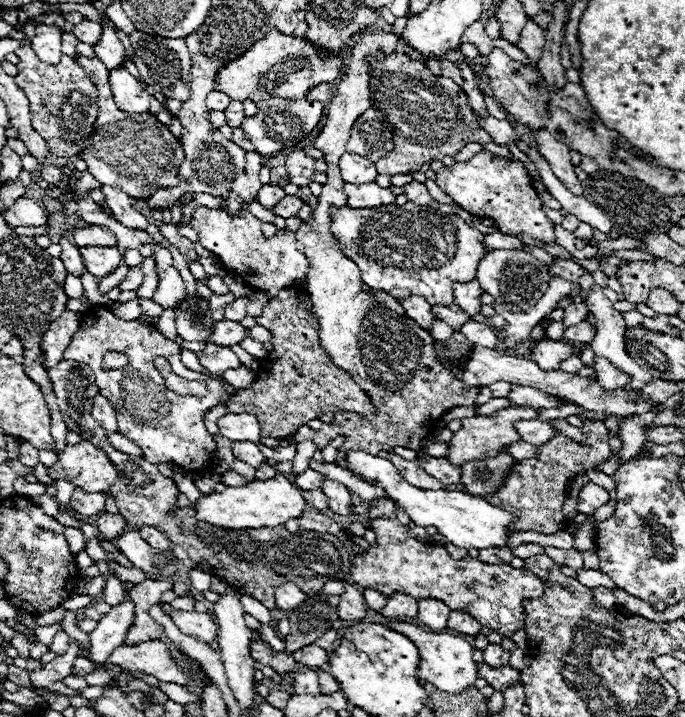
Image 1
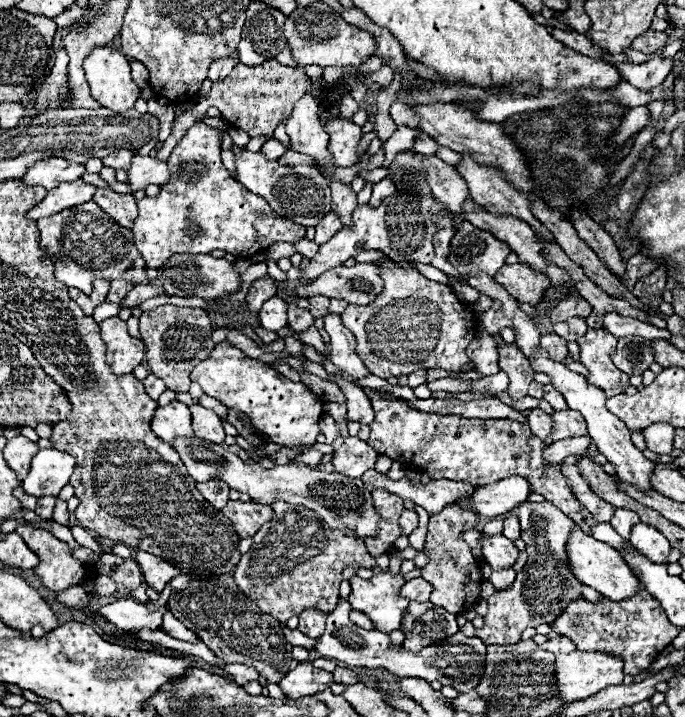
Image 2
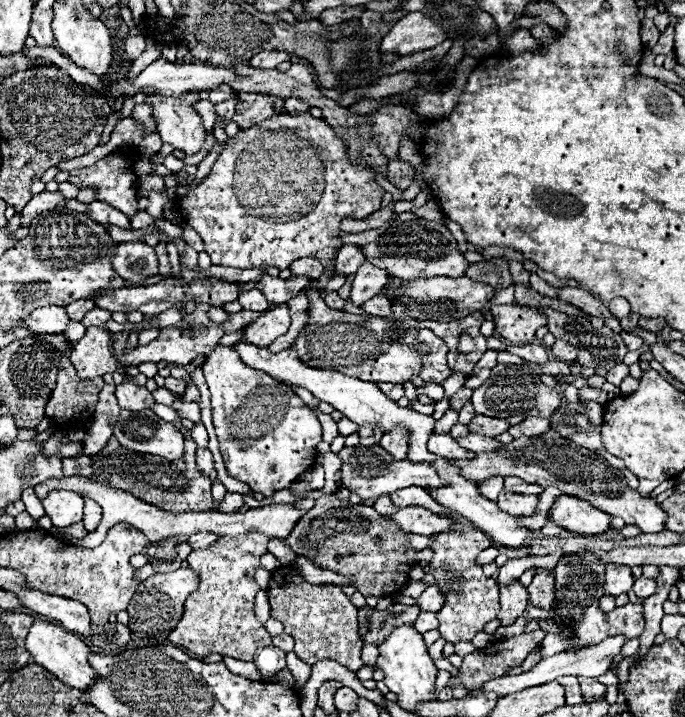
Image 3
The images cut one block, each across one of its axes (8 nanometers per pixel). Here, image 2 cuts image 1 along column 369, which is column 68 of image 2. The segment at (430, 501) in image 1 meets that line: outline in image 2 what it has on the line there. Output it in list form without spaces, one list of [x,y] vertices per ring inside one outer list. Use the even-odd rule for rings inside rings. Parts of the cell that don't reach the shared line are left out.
[[[42,448],[34,454],[30,472],[24,478],[24,490],[38,498],[58,496],[74,470],[74,458],[56,448]]]

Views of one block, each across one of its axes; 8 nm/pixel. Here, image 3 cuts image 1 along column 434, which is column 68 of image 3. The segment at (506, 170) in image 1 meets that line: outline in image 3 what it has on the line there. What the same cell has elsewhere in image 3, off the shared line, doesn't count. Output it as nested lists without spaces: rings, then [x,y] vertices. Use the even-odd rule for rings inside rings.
[[[128,146],[128,148],[122,148],[114,154],[108,154],[106,158],[98,160],[94,166],[88,166],[88,168],[82,168],[82,170],[70,170],[70,178],[68,182],[76,184],[78,188],[94,188],[96,190],[96,200],[100,202],[106,202],[110,204],[112,208],[124,212],[130,220],[134,218],[136,212],[140,212],[138,208],[138,198],[136,198],[136,174],[134,174],[134,162],[140,158],[140,152],[138,148],[134,146]]]

